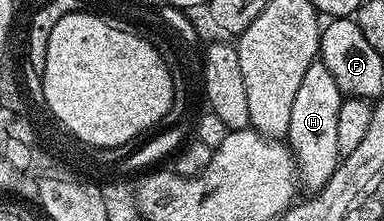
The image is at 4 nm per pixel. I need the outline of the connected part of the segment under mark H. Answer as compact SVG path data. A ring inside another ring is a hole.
M315 60L303 75L295 103L291 107L291 123L287 134L287 144L297 158L297 172L302 186L319 191L331 179L337 169L341 153L338 144L339 109L343 94L339 83L331 76L331 71L321 60Z

